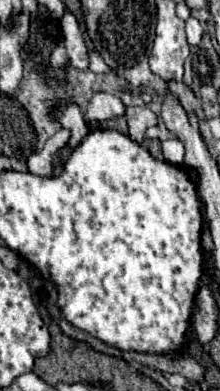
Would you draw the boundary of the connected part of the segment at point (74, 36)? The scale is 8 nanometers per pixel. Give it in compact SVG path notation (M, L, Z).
M66 16L66 20L62 20L62 30L64 30L64 38L66 38L66 52L68 58L72 62L74 68L78 70L86 70L88 68L88 54L86 54L86 46L78 28L78 22L74 20L74 16Z

